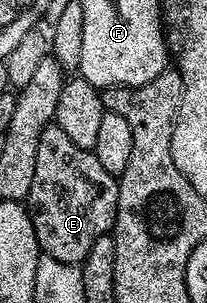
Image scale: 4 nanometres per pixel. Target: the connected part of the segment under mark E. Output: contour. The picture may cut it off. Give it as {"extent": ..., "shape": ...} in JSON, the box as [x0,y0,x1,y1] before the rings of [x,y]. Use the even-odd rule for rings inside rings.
{"extent":[26,125,119,263],"shape":[[[49,125],[40,138],[38,161],[34,165],[34,181],[30,184],[30,193],[26,200],[28,216],[32,218],[41,252],[63,263],[83,263],[86,253],[90,253],[90,245],[94,245],[98,237],[111,232],[116,217],[119,188],[117,176],[102,169],[102,161],[98,161],[95,150],[87,151],[74,145],[74,141],[70,141],[70,137],[62,133],[62,129]]]}

